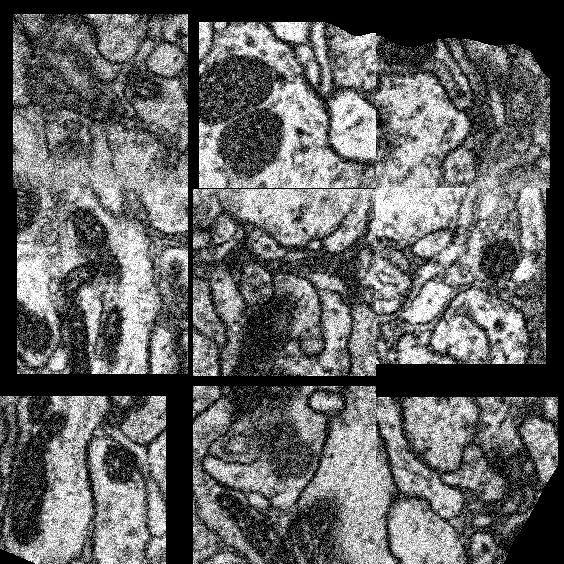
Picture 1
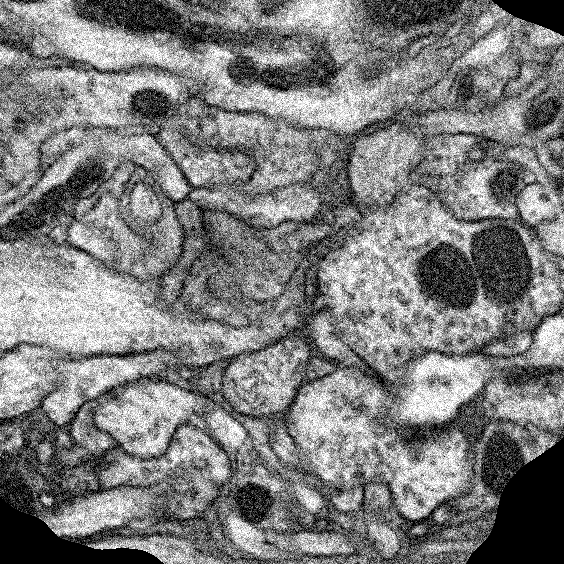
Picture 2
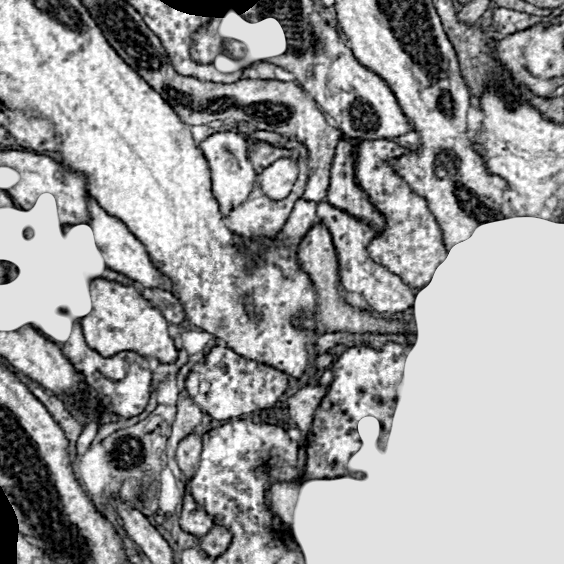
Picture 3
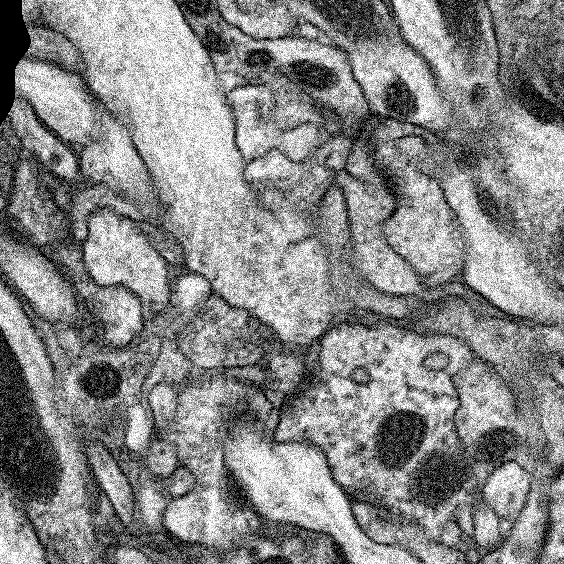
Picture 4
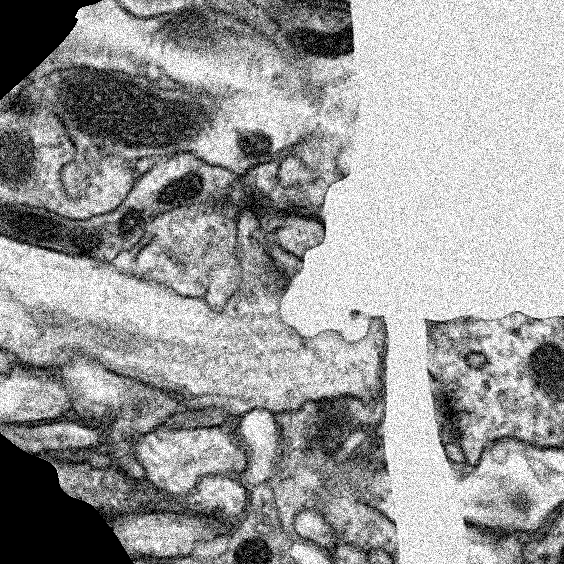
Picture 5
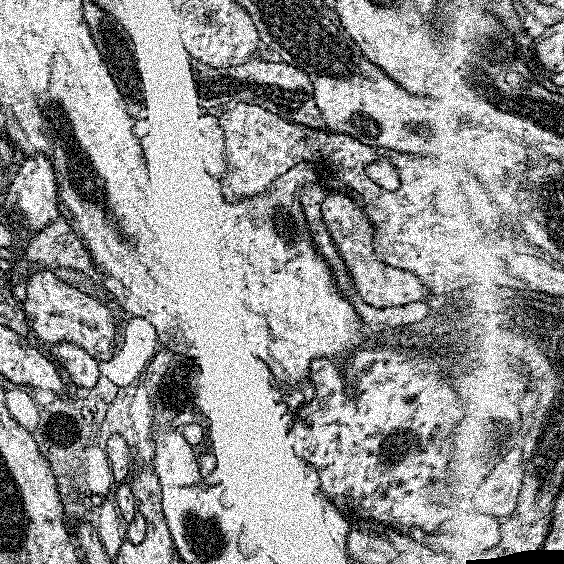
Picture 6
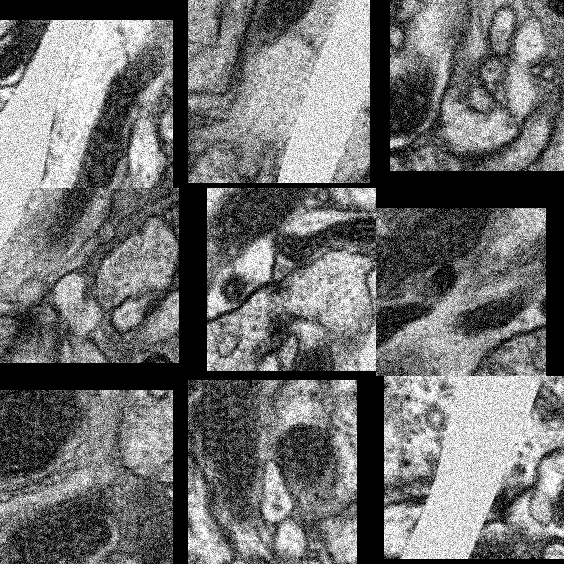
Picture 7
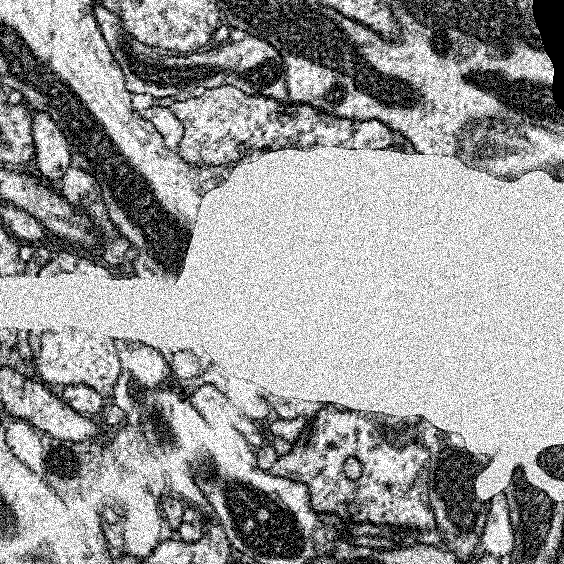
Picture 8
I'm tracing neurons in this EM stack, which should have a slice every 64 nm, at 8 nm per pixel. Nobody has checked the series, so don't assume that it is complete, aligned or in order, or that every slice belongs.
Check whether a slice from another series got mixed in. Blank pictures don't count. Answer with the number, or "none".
none

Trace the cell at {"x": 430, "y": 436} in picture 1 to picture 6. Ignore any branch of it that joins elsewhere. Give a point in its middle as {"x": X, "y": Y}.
{"x": 58, "y": 313}

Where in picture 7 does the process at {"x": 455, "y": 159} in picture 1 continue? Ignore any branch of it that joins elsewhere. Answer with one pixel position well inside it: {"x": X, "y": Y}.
{"x": 478, "y": 98}

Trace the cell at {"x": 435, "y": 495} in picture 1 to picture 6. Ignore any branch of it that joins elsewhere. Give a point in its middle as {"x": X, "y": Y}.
{"x": 32, "y": 202}

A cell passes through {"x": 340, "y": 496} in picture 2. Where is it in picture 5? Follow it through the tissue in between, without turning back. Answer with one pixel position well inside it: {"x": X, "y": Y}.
{"x": 352, "y": 557}

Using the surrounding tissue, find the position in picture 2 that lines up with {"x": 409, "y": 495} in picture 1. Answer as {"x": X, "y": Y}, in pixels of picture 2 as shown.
{"x": 72, "y": 371}

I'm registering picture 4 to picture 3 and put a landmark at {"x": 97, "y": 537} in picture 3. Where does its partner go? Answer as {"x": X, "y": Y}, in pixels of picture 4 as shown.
{"x": 57, "y": 460}

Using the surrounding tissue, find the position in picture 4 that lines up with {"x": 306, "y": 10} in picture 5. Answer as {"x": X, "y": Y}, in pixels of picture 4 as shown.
{"x": 542, "y": 63}

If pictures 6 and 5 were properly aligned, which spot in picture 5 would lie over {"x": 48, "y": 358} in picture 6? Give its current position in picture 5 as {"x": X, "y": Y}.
{"x": 196, "y": 512}

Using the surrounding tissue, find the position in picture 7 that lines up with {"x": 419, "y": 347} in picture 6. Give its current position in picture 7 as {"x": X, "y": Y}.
{"x": 194, "y": 140}

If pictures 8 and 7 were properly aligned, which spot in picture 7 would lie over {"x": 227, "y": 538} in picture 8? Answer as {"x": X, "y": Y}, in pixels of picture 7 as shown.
{"x": 441, "y": 109}

